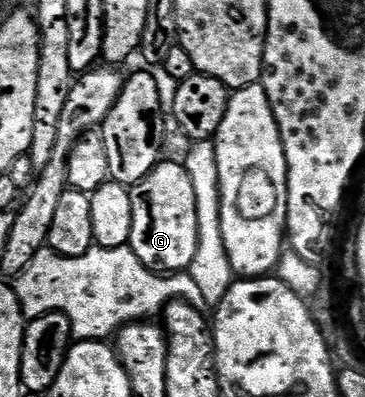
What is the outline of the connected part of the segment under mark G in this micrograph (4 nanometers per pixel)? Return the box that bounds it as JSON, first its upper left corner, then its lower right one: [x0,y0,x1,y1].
[128,161,198,275]

